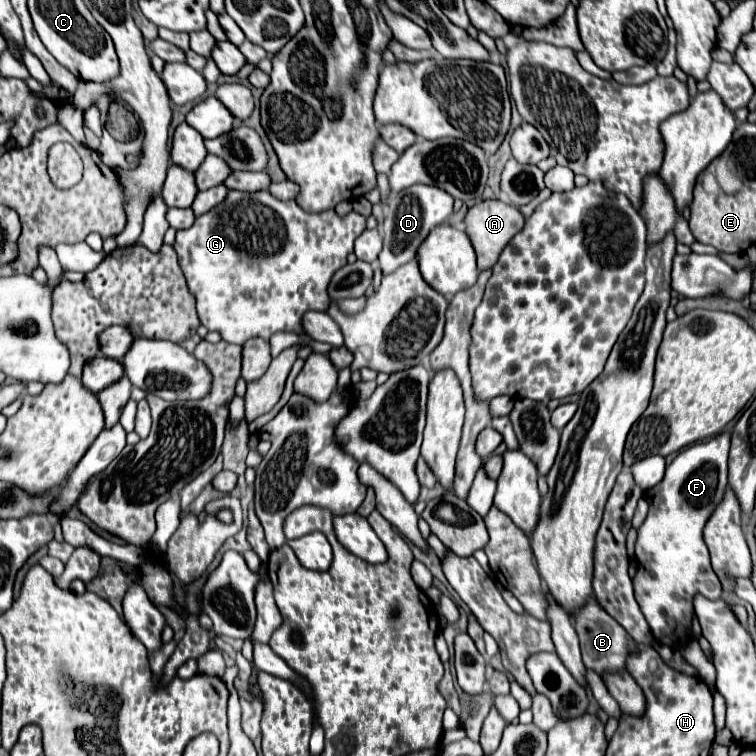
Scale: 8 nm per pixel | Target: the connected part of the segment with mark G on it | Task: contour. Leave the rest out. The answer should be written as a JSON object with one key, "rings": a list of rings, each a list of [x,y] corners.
{"rings":[[[268,190],[256,194],[230,192],[220,206],[198,216],[190,228],[178,230],[174,248],[188,288],[196,294],[196,308],[202,326],[218,330],[224,342],[242,346],[250,338],[262,338],[268,342],[276,332],[304,334],[302,316],[308,310],[328,312],[332,304],[328,294],[332,276],[346,266],[348,254],[354,250],[354,238],[364,230],[366,216],[354,210],[346,216],[338,216],[336,210],[310,214],[294,200],[282,202]]]}

